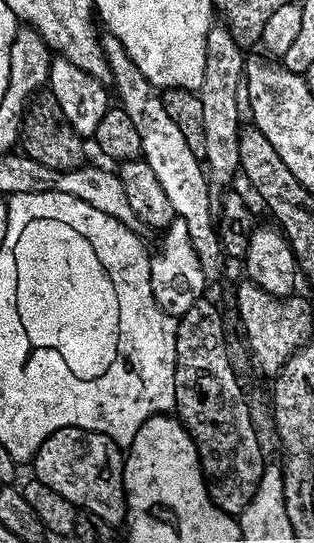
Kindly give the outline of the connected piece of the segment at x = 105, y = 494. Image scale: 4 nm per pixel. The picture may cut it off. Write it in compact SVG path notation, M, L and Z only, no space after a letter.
M79 427L55 431L31 462L32 476L70 501L78 510L99 515L115 527L125 521L125 453L107 435Z

